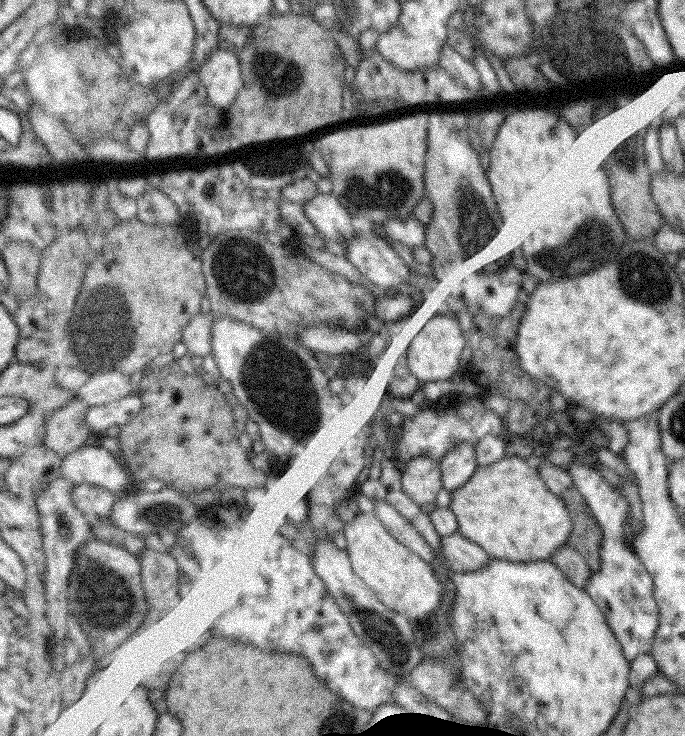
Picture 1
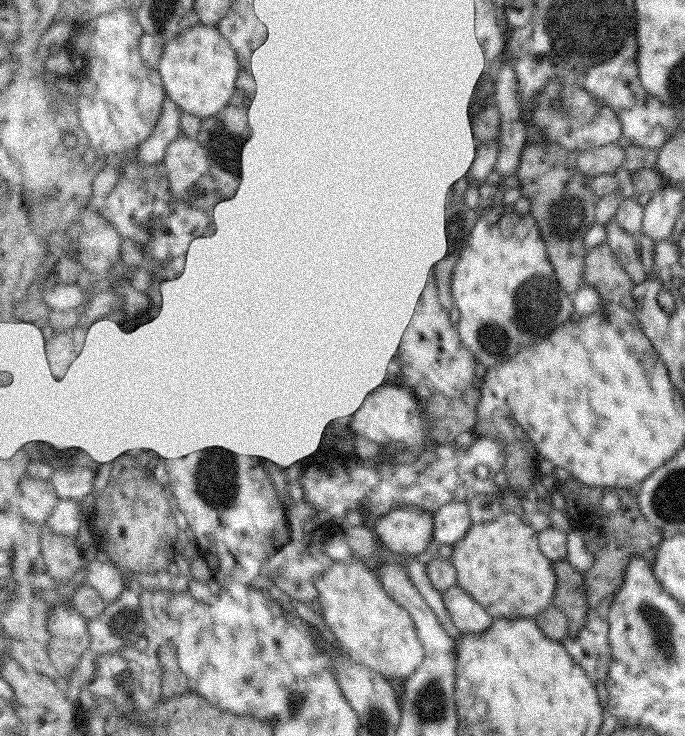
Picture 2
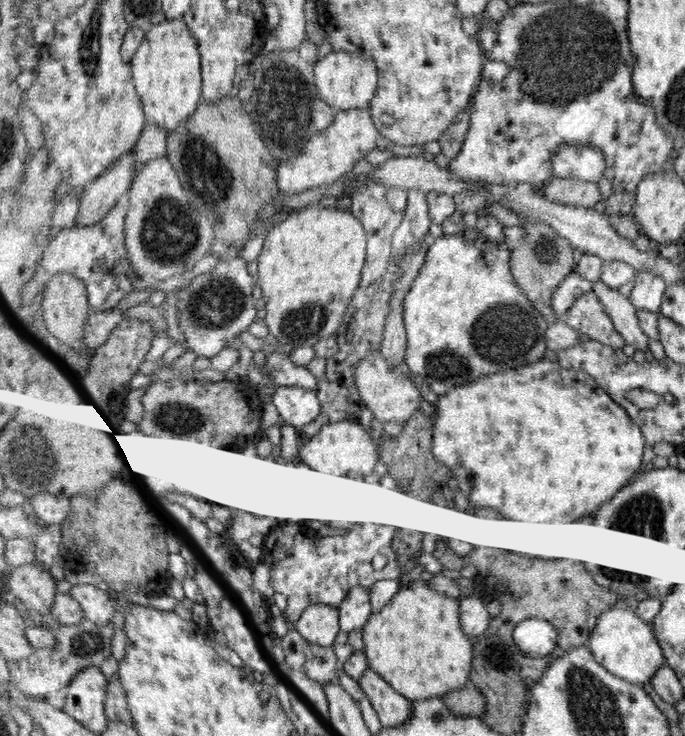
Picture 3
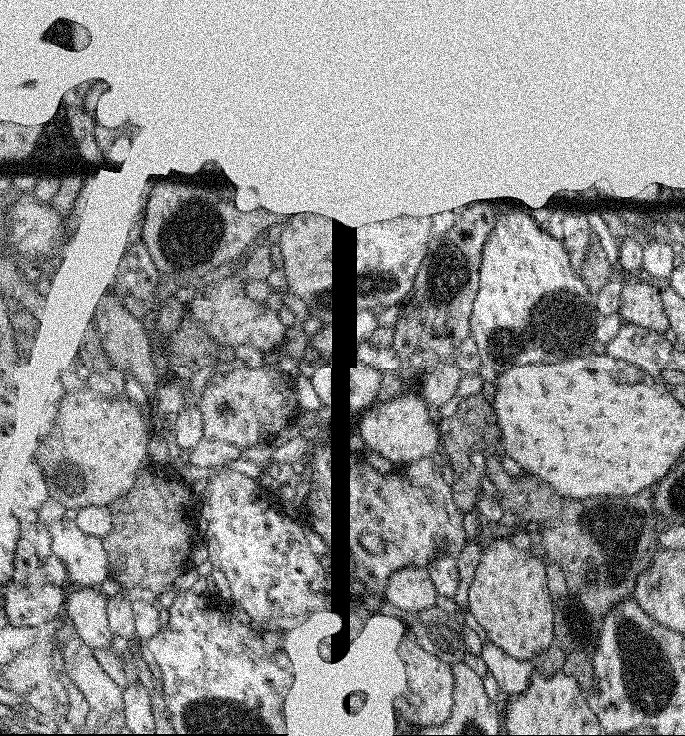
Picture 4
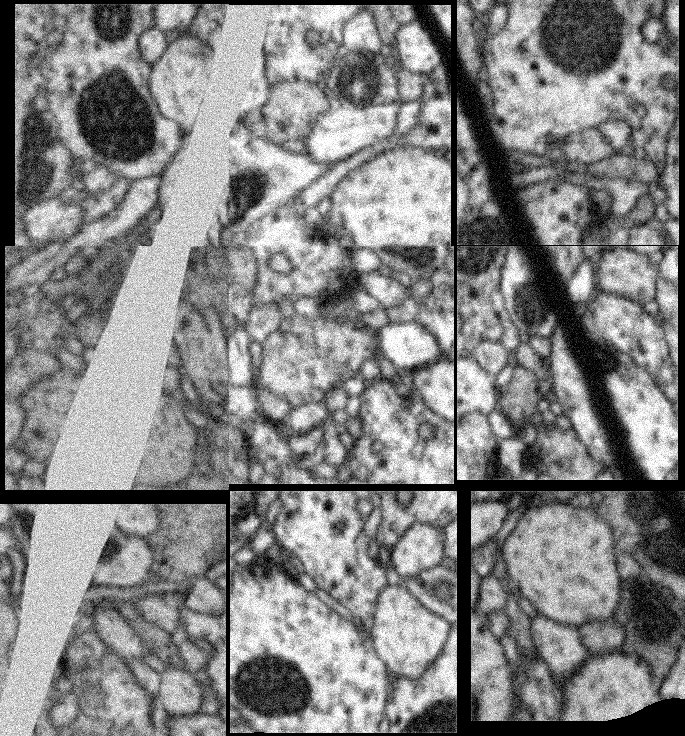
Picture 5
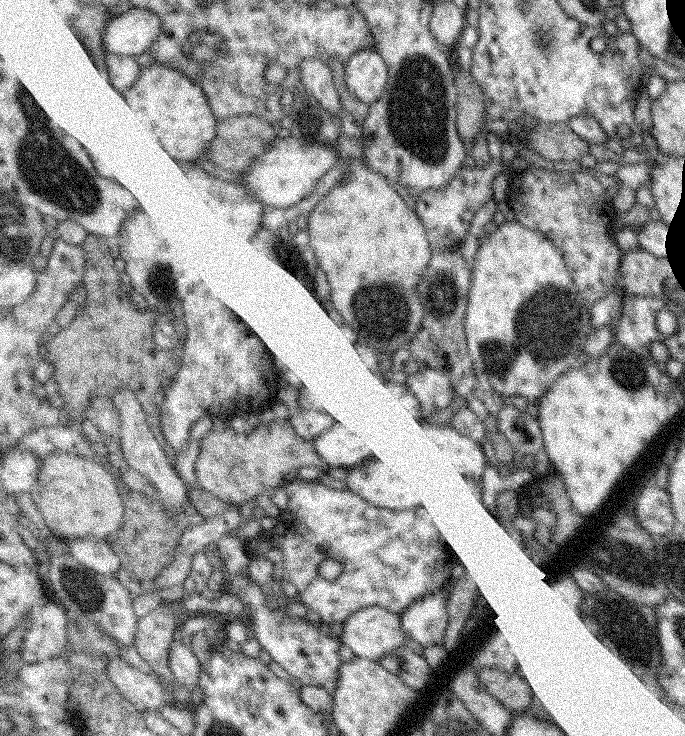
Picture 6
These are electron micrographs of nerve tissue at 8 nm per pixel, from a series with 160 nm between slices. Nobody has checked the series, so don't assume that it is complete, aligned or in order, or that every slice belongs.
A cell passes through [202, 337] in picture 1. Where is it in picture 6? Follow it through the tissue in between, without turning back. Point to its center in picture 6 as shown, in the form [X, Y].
[226, 368]

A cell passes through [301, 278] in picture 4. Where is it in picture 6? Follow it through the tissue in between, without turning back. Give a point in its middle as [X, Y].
[375, 244]

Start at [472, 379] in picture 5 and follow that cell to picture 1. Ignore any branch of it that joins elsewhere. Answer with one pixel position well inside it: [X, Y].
[436, 354]

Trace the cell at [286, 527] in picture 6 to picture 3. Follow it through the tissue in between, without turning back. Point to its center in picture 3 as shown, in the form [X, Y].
[312, 569]

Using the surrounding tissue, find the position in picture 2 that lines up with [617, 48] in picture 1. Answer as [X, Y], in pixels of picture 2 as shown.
[583, 91]

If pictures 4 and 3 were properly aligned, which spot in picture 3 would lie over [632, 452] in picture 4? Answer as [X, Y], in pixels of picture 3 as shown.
[587, 478]

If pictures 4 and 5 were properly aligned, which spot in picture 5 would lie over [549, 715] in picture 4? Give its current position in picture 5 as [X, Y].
[595, 677]

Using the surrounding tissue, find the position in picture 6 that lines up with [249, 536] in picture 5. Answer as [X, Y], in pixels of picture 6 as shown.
[193, 610]

